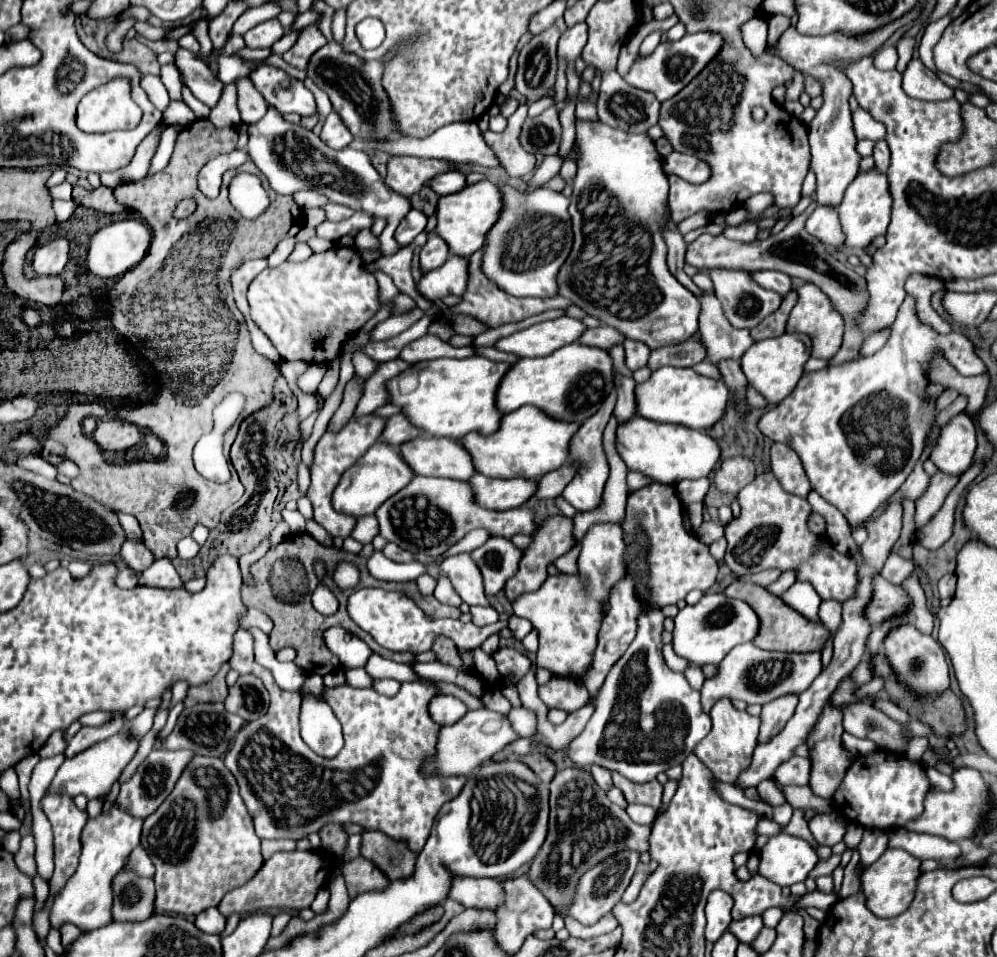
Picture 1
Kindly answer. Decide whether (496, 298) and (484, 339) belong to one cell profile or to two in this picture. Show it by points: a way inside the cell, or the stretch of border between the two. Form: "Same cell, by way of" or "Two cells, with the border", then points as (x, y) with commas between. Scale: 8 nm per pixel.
Two cells, with the border (487, 329), (498, 328), (504, 324), (509, 323), (518, 323), (520, 321), (528, 319), (529, 317), (533, 317)

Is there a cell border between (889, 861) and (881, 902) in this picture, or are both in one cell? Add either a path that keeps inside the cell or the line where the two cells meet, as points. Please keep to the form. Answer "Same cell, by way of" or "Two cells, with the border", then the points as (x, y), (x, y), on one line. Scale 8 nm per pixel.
Same cell, by way of (886, 882)

